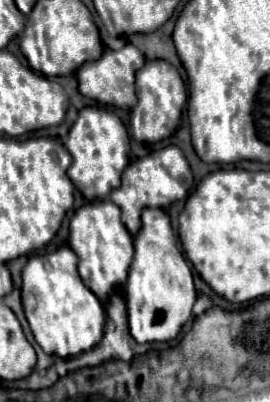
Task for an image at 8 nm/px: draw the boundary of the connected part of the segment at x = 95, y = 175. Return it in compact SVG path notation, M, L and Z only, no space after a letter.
M93 106L79 110L65 148L71 154L69 178L89 202L105 200L111 190L121 186L121 174L129 164L129 134L117 114Z

